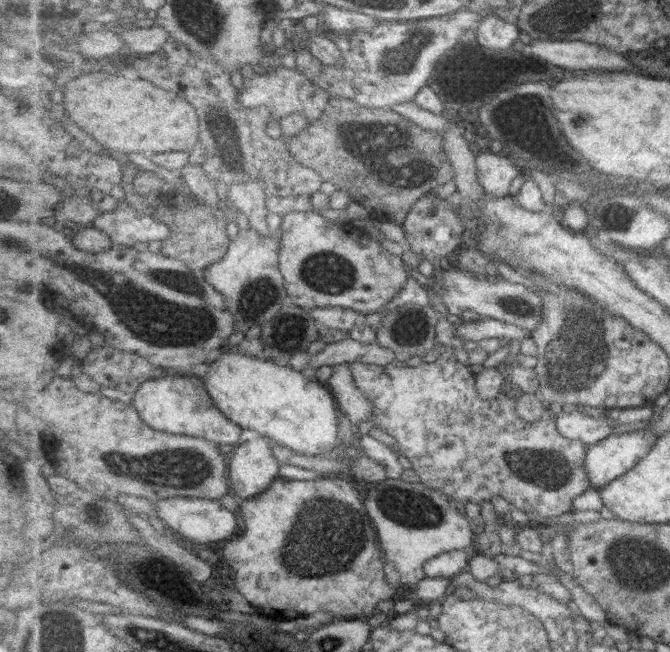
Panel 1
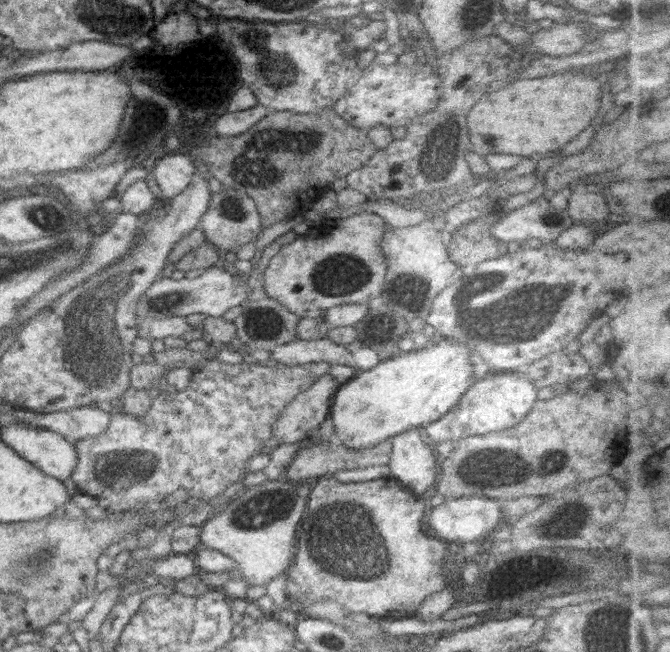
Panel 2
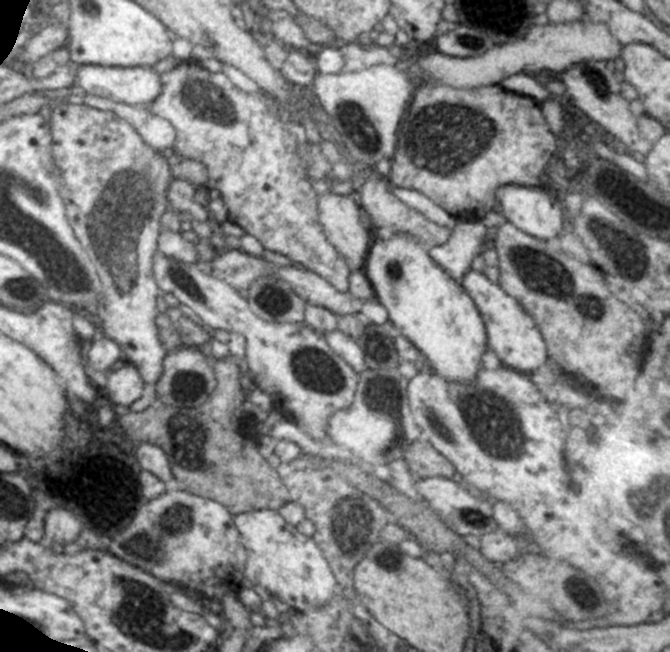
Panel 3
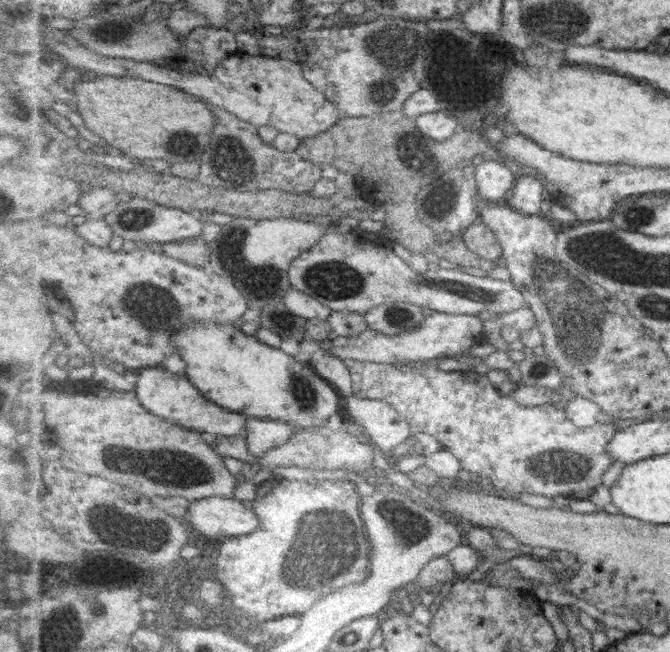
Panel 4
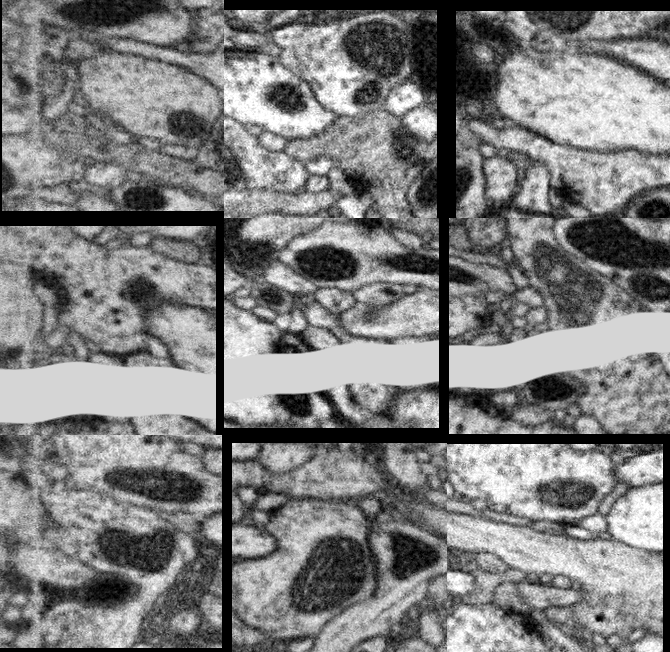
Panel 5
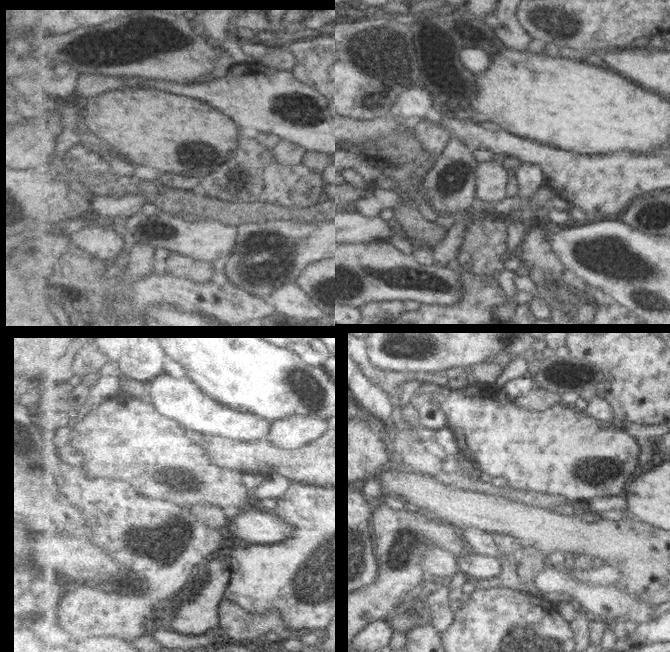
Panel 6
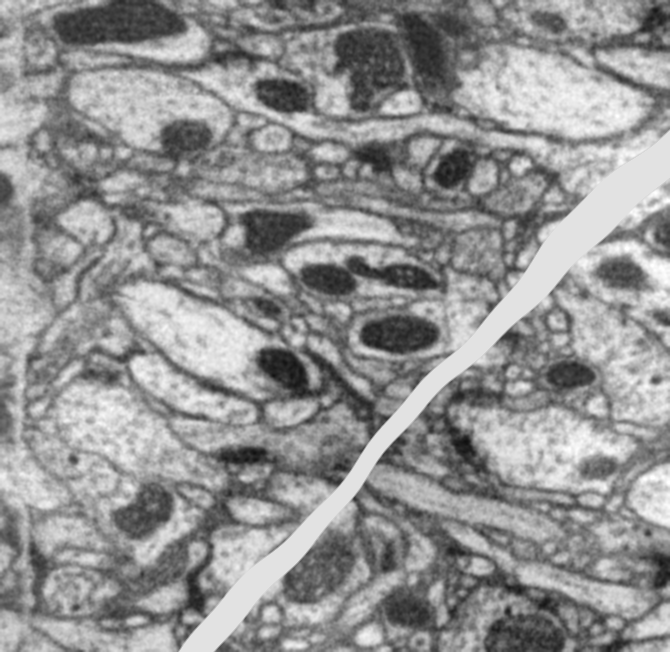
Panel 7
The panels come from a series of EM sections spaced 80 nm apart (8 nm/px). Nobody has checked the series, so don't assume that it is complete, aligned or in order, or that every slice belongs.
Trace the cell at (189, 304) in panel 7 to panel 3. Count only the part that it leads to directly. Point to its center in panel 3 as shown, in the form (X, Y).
(426, 305)

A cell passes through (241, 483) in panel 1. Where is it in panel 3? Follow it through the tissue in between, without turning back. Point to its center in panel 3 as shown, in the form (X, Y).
(465, 240)

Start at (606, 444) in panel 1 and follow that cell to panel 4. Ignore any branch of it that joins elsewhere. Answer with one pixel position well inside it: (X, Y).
(639, 442)

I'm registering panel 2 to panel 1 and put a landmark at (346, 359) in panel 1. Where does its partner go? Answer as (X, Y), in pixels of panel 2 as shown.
(323, 359)

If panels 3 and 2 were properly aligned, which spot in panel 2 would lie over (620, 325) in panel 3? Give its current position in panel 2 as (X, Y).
(587, 457)

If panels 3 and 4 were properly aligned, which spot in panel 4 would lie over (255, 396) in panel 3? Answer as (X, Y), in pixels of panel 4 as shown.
(374, 227)

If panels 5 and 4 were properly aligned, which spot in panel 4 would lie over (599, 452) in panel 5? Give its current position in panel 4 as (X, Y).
(605, 422)

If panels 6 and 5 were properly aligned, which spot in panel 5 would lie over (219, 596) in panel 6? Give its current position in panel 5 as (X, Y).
(206, 597)

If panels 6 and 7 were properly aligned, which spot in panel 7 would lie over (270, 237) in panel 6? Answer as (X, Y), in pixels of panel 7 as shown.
(252, 217)

